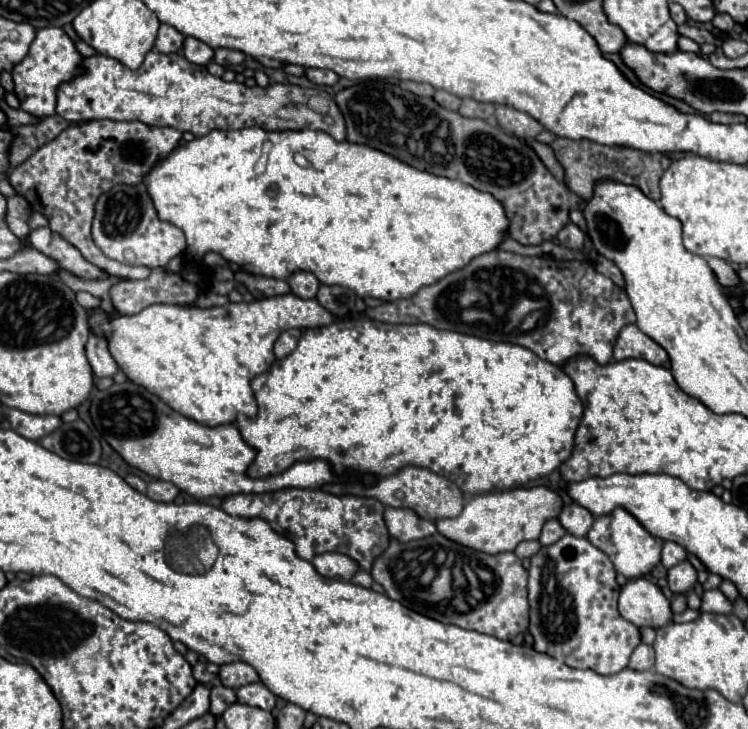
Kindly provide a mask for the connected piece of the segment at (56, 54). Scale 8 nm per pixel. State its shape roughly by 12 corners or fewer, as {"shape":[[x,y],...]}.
{"shape":[[41,28],[13,68],[21,110],[55,114],[57,84],[81,64],[61,28]]}

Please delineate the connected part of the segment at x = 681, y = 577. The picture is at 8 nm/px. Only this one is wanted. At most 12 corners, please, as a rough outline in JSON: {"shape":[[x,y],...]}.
{"shape":[[691,562],[669,570],[667,582],[675,594],[685,594],[697,582]]}

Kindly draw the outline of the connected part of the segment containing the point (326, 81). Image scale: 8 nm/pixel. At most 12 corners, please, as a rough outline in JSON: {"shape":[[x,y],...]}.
{"shape":[[307,68],[307,78],[319,86],[333,86],[339,76],[331,70]]}

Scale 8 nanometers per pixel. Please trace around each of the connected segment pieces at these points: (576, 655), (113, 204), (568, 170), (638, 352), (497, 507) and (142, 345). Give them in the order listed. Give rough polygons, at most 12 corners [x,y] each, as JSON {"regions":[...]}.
{"regions":[[[565,534],[529,566],[533,648],[611,676],[641,632],[605,552]],[[145,186],[99,196],[93,240],[117,262],[163,268],[187,248]],[[589,140],[551,148],[583,200],[597,180],[641,188],[657,202],[667,154]],[[635,324],[621,328],[613,360],[643,358],[659,366],[667,352]],[[547,486],[471,496],[437,520],[449,540],[485,554],[537,540],[557,518]],[[271,296],[93,308],[119,368],[207,426],[257,414],[289,328],[339,318]]]}

